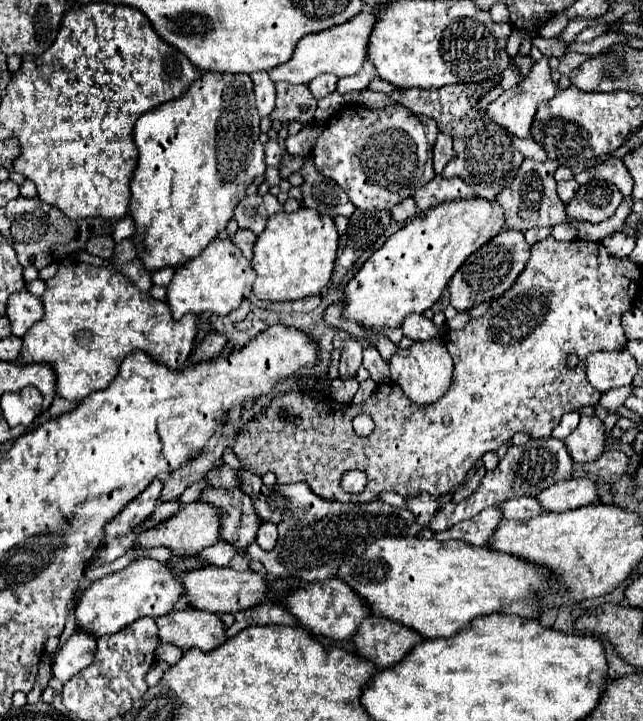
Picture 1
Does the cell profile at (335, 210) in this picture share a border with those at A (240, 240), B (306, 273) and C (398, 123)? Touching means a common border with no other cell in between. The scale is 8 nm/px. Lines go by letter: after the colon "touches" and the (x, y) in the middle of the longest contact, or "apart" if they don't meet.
A: apart
B: touches (318, 210)
C: touches (334, 180)

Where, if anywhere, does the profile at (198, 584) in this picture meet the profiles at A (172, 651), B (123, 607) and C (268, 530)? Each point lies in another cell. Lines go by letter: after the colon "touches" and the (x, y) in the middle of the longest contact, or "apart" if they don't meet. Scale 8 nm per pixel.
A: apart
B: touches (182, 586)
C: apart

